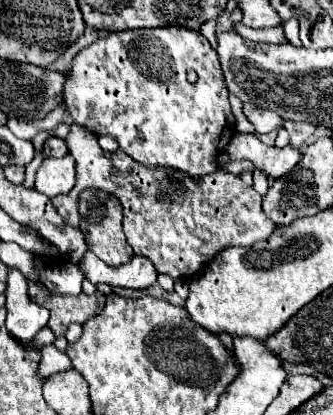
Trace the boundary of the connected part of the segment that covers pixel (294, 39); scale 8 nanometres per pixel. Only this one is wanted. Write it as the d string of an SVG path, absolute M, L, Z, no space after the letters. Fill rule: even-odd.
M292 18L292 20L284 22L282 28L284 28L284 36L286 36L286 40L288 40L292 46L302 46L302 42L300 42L300 38L298 38L298 20Z

